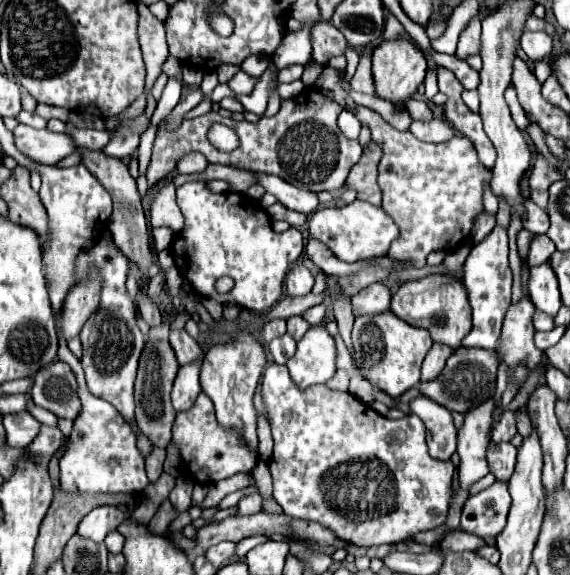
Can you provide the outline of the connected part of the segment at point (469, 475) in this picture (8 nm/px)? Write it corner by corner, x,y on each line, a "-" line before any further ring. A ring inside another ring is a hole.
490,396
486,402
464,414
464,424
458,430
458,476
464,490
468,490
470,484
474,484
490,472
484,458
484,450
490,442
488,430
492,424
492,410
494,398

